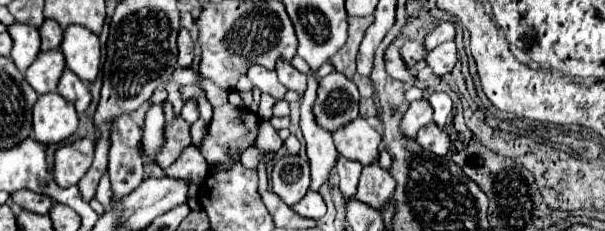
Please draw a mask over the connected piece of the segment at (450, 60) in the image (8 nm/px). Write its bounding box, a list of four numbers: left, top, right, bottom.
[426,42,458,76]

